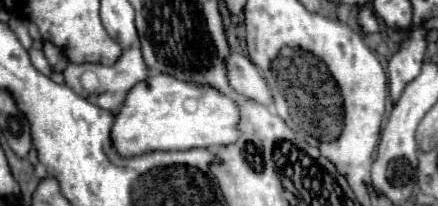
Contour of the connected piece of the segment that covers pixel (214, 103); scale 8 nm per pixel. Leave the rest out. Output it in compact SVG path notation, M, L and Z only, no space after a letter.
M166 73L152 75L140 85L134 85L120 113L116 115L112 127L112 143L122 157L142 155L148 151L188 151L192 147L206 147L206 149L224 147L236 141L236 137L240 137L240 107L236 105L236 101L232 101L232 97L220 93L212 85L186 83Z

